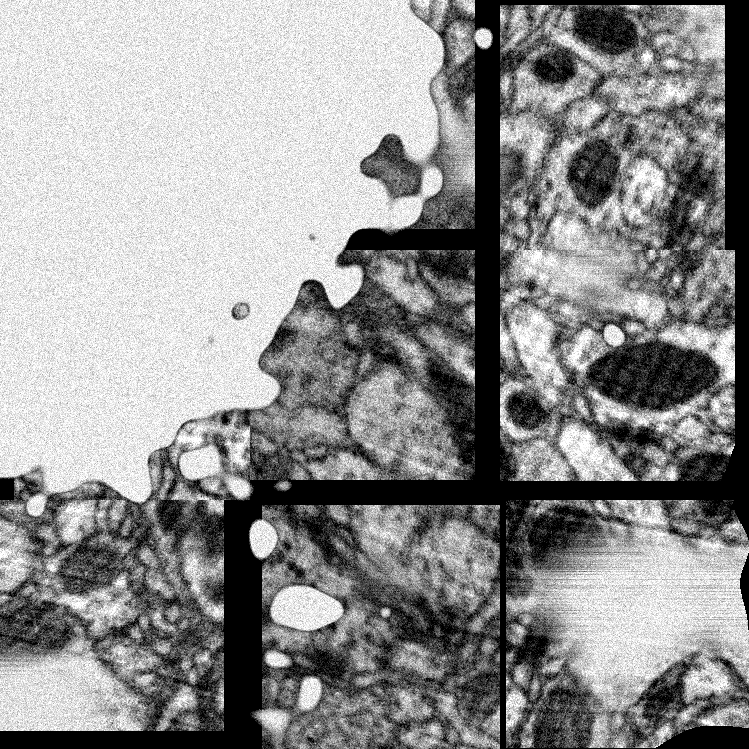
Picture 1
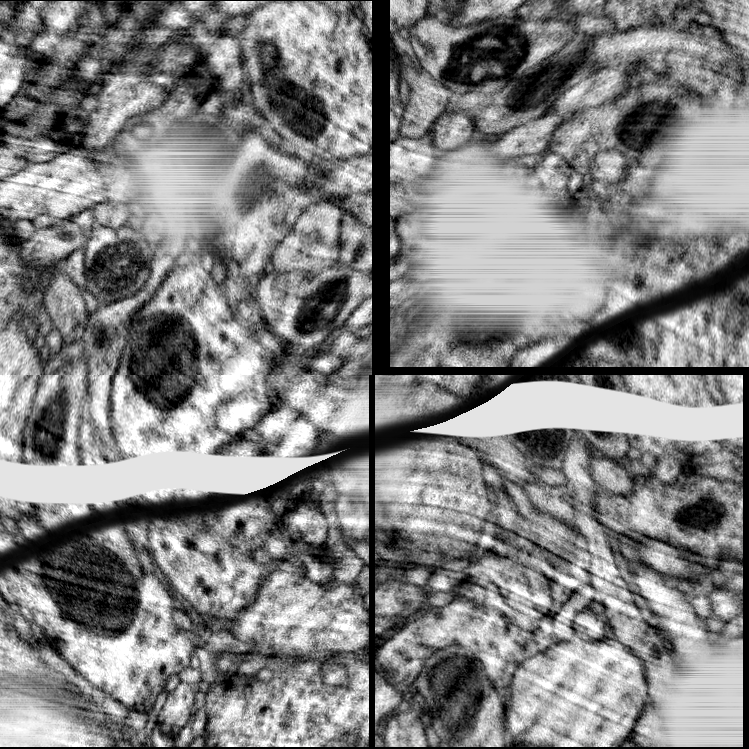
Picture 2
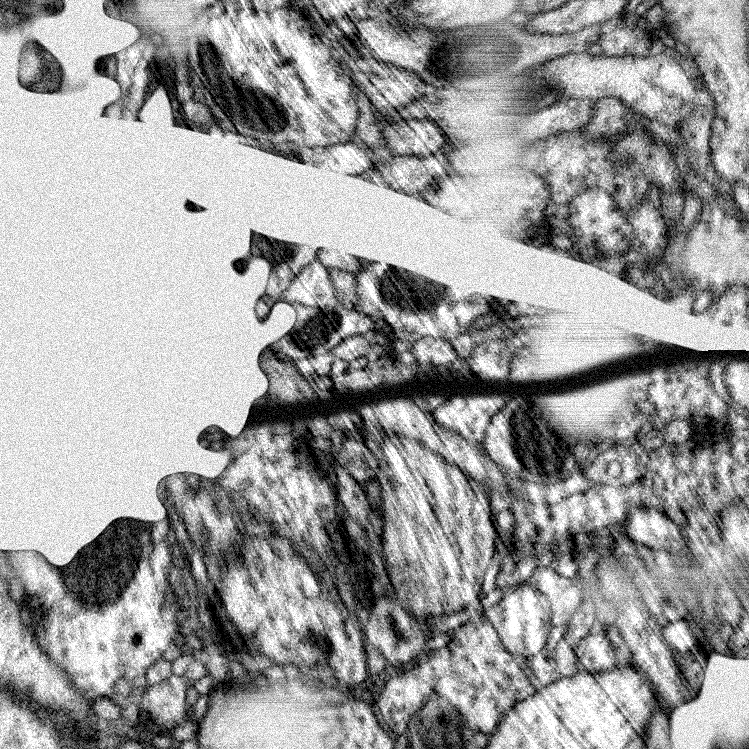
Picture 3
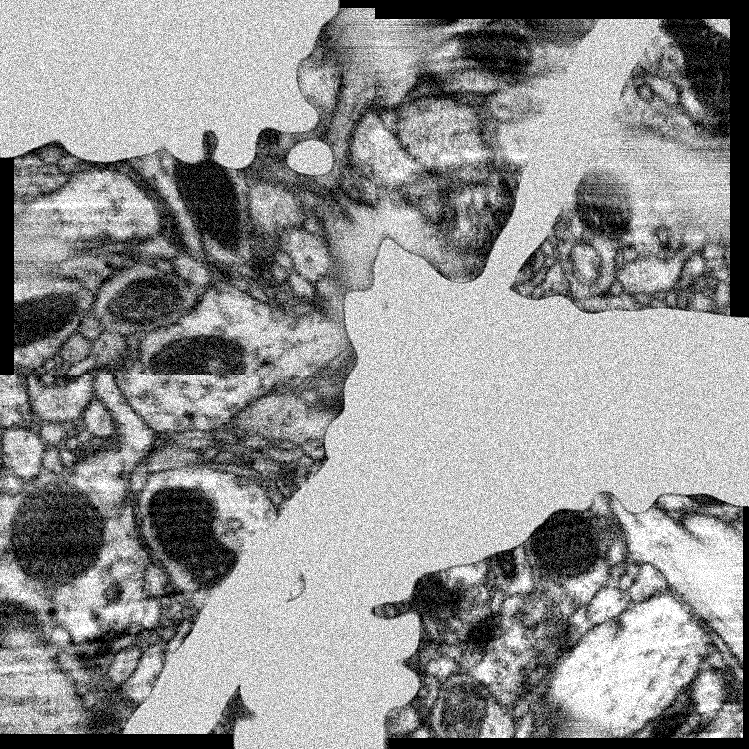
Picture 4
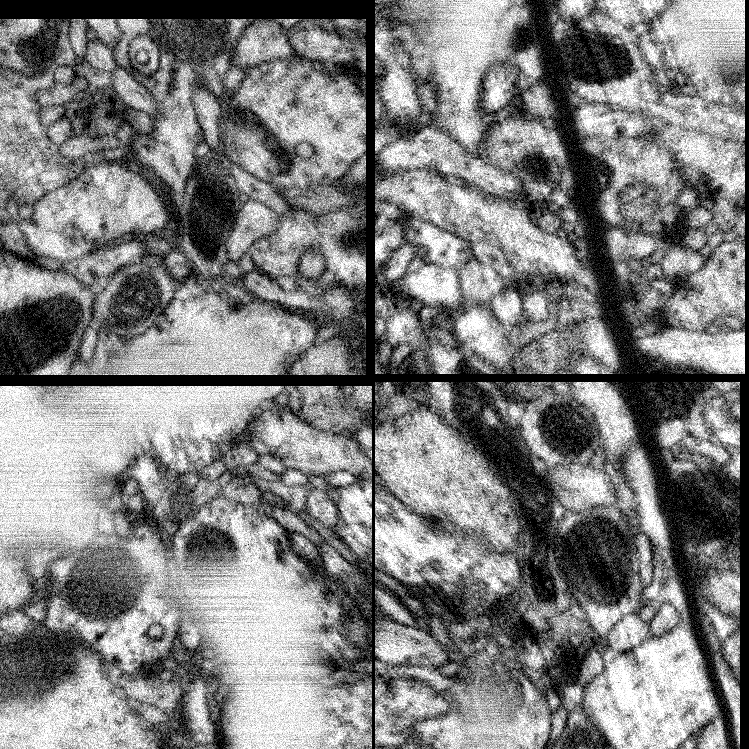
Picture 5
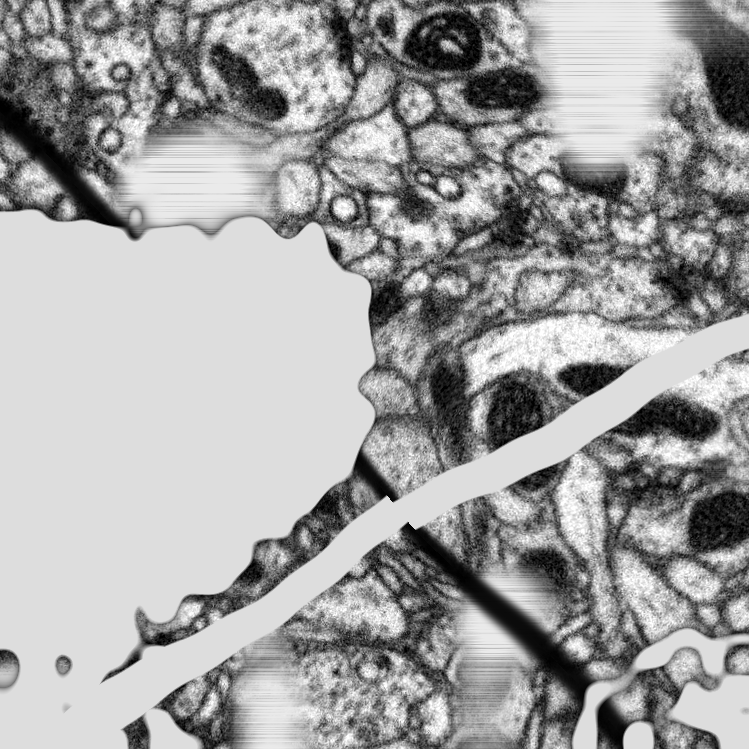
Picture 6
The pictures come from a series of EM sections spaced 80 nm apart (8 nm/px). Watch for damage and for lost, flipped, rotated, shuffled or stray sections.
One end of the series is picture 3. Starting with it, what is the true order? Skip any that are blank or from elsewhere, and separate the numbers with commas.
3, 2, 6, 4, 5, 1

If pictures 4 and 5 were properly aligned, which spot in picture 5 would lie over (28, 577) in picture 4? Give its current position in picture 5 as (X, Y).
(76, 618)

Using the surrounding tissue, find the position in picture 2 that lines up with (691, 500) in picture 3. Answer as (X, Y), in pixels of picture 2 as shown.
(678, 527)

